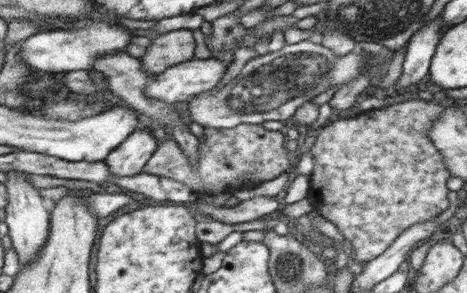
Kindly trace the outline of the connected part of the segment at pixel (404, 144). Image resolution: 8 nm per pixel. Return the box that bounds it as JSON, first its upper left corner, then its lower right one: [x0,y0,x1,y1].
[306,96,449,264]

